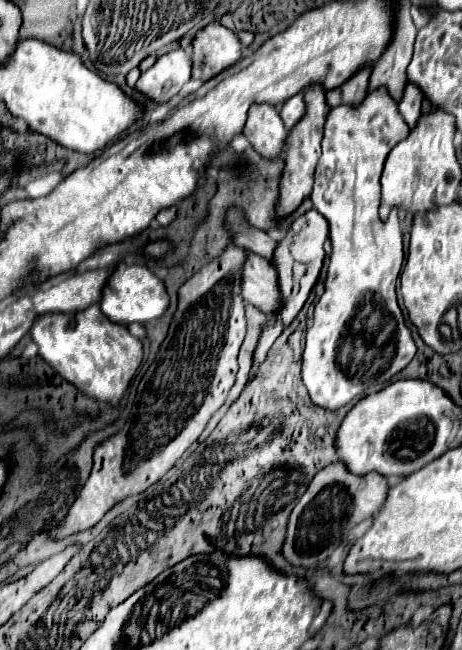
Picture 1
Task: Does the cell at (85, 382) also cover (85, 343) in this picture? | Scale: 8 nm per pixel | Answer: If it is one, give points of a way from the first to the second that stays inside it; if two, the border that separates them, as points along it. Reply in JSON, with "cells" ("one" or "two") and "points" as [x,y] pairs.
{"cells":"one","points":[[78,355]]}

